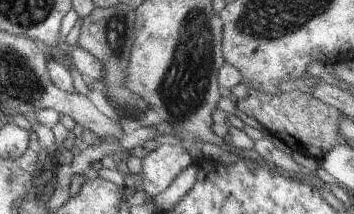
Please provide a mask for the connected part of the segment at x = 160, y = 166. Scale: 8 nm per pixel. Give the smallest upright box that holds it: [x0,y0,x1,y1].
[138,145,194,198]

